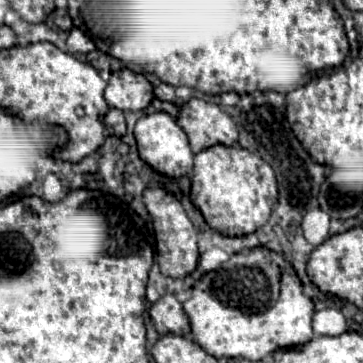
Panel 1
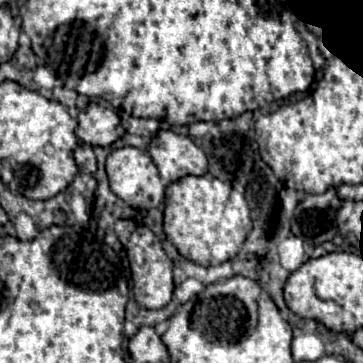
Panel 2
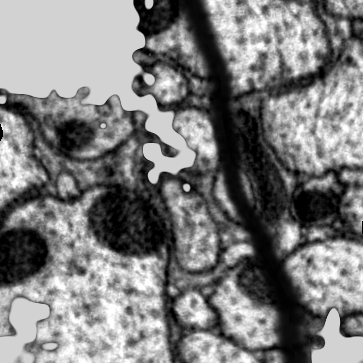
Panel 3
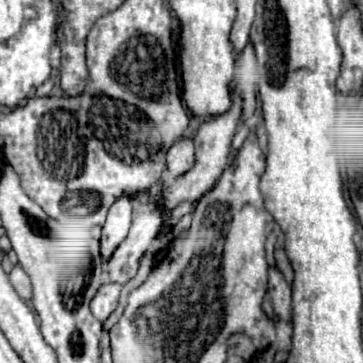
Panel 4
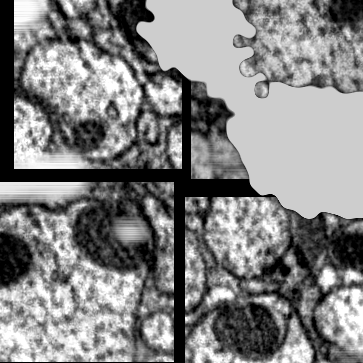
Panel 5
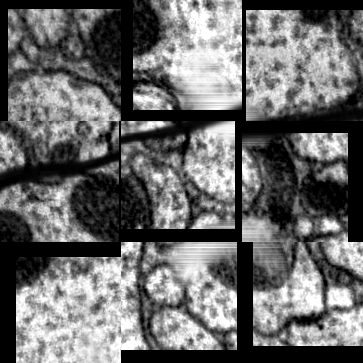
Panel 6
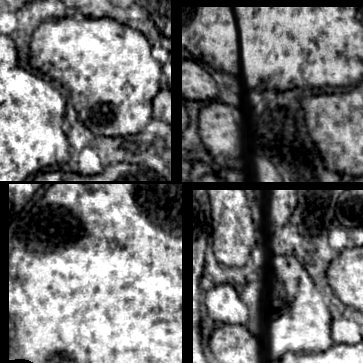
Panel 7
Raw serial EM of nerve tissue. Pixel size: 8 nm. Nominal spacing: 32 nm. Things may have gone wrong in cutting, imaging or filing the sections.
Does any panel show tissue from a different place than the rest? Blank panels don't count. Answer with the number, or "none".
4

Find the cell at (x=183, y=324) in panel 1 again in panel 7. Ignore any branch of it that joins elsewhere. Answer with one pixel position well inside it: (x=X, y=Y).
(x=223, y=303)

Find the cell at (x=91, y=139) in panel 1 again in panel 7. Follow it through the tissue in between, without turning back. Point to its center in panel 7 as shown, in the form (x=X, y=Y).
(x=110, y=68)

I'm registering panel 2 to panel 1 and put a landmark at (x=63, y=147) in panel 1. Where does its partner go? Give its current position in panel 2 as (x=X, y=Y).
(x=33, y=185)

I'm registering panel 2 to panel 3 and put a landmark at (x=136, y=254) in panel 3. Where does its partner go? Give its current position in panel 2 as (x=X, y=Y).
(x=97, y=292)

